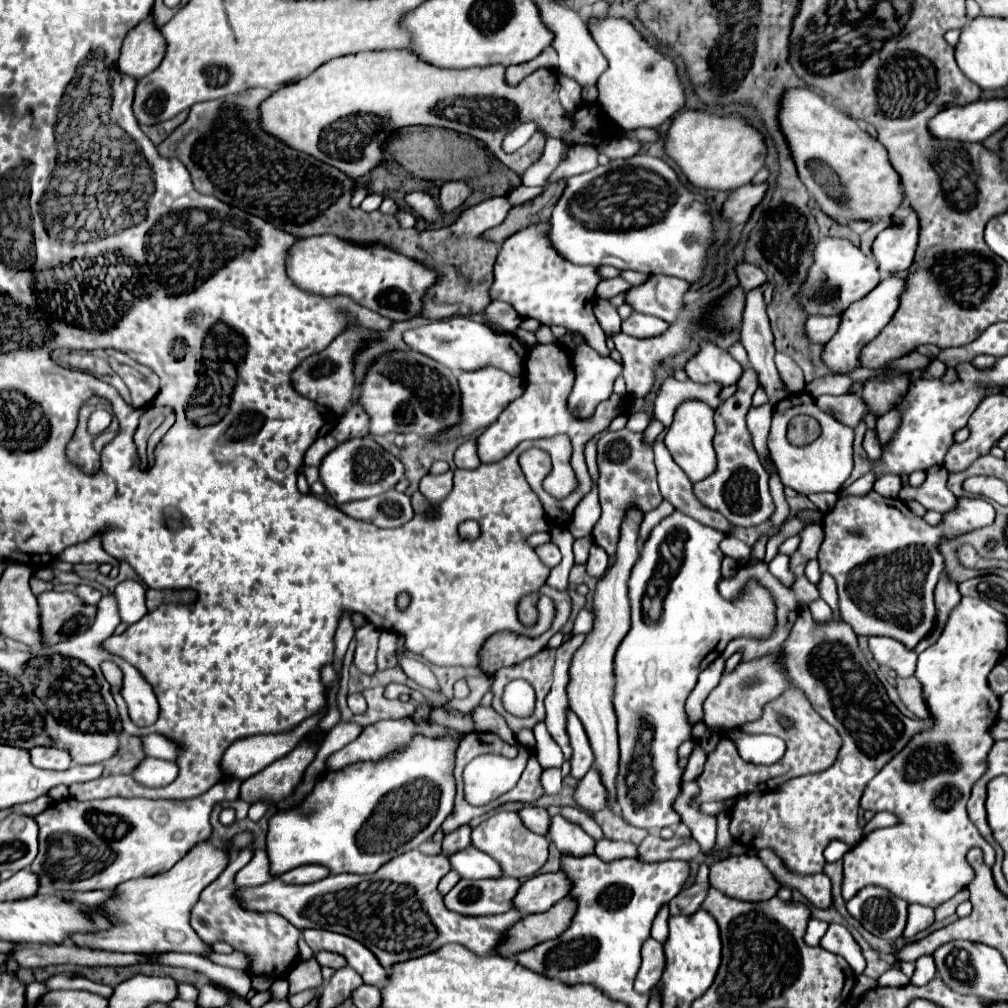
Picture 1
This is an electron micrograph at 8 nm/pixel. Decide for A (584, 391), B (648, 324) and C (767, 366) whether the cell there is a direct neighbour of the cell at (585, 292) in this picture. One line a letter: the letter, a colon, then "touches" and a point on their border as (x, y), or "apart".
A: touches (595, 350)
B: apart
C: apart

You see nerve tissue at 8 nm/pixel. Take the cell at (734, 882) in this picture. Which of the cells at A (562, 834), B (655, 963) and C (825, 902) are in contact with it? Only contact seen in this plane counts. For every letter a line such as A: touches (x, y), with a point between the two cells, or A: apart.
A: apart
B: apart
C: touches (769, 869)

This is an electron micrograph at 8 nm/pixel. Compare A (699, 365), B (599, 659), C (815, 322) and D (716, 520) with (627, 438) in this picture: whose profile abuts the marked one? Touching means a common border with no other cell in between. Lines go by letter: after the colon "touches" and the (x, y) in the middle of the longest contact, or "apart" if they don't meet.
A: apart
B: touches (620, 531)
C: apart
D: touches (656, 471)

